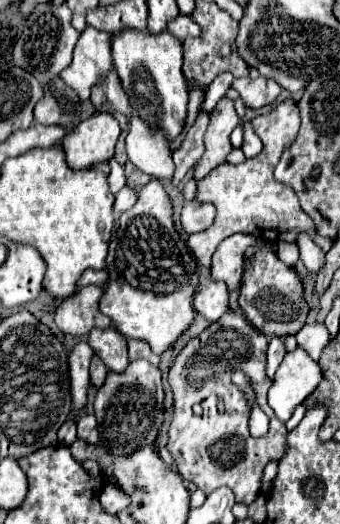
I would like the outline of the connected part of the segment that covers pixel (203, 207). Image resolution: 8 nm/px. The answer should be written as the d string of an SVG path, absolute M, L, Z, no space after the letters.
M188 201L182 207L182 215L180 215L180 223L182 229L188 235L194 235L198 231L204 231L206 227L210 227L210 223L214 223L214 207L210 203L200 203L200 201Z

